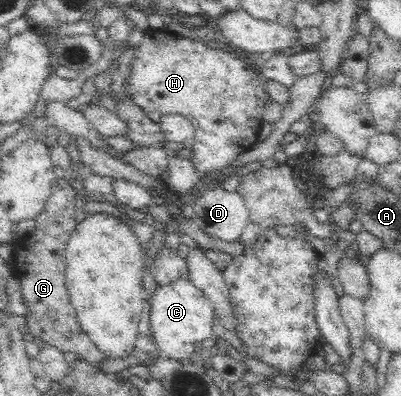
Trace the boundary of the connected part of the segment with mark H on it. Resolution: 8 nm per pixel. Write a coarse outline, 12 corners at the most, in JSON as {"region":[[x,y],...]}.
{"region":[[146,32],[123,94],[182,115],[199,177],[250,146],[260,70],[196,39]]}

